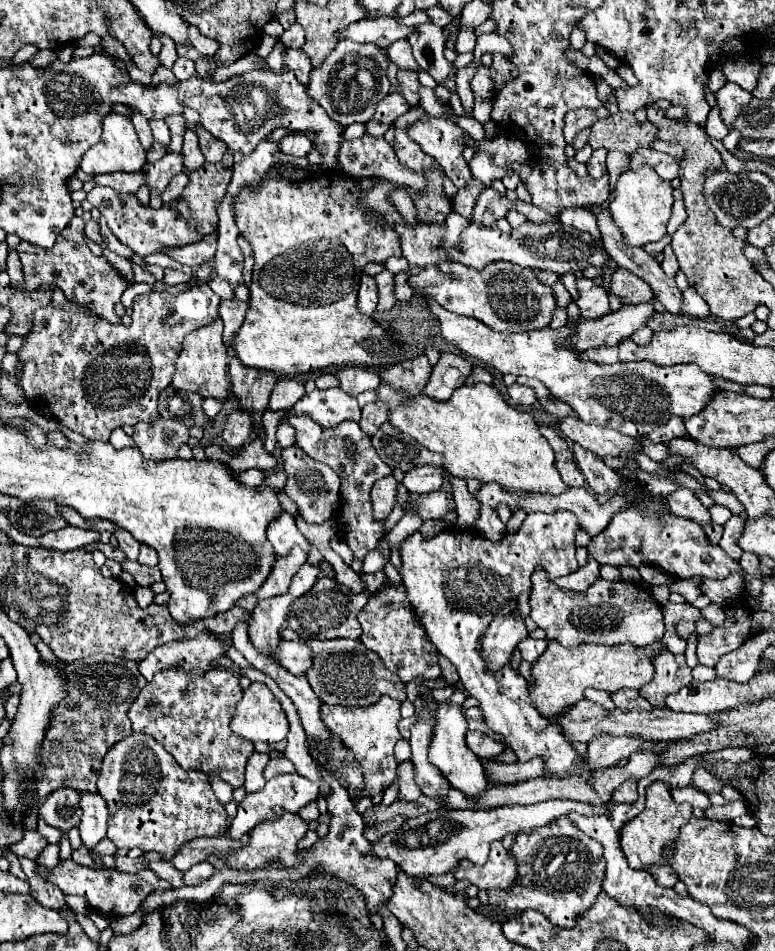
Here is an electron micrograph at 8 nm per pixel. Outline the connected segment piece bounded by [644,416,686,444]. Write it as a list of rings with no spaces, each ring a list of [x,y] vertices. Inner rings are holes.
[[[678,416],[670,418],[664,426],[660,426],[660,428],[656,428],[656,430],[644,434],[644,438],[648,438],[648,440],[652,440],[652,442],[664,442],[664,444],[666,444],[668,440],[680,438],[680,436],[686,436],[686,432],[684,432],[682,418],[678,418]]]

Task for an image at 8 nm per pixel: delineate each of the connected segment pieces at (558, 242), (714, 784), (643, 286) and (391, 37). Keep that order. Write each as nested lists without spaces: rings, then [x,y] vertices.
[[[524,222],[512,232],[500,232],[498,228],[480,228],[470,224],[462,230],[458,246],[448,250],[446,260],[460,262],[474,270],[482,270],[484,266],[508,260],[518,266],[528,266],[532,270],[552,270],[558,276],[566,272],[582,272],[586,266],[606,266],[606,252],[604,248],[586,232],[578,232],[574,228],[564,228],[564,224],[532,224]]]
[[[696,768],[694,770],[694,776],[692,776],[692,782],[690,782],[694,788],[700,788],[700,790],[706,790],[706,792],[718,792],[722,788],[722,782],[712,774],[708,774],[708,770],[704,768]]]
[[[618,268],[614,272],[610,292],[616,294],[618,298],[622,298],[624,304],[640,304],[640,302],[648,302],[654,298],[650,284],[640,280],[638,276],[632,276],[632,272],[628,272],[624,268]]]
[[[378,16],[378,18],[364,18],[360,22],[350,24],[346,30],[340,32],[340,40],[348,38],[354,42],[370,42],[380,48],[388,48],[392,42],[400,38],[408,38],[414,32],[416,28],[408,28],[400,24],[396,18]]]

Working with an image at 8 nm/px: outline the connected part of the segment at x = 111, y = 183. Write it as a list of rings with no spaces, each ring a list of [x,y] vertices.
[[[100,174],[94,176],[94,182],[98,186],[108,186],[116,190],[118,194],[134,194],[144,184],[144,174]]]

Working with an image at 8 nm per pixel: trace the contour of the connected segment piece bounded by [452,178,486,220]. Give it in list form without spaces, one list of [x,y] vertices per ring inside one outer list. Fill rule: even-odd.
[[[474,178],[472,184],[468,184],[468,188],[458,190],[458,194],[456,194],[454,202],[452,202],[454,212],[458,212],[460,216],[464,216],[464,218],[470,220],[472,218],[472,208],[474,208],[474,202],[476,202],[476,196],[480,196],[480,190],[484,190],[484,188],[486,186],[478,178]]]

